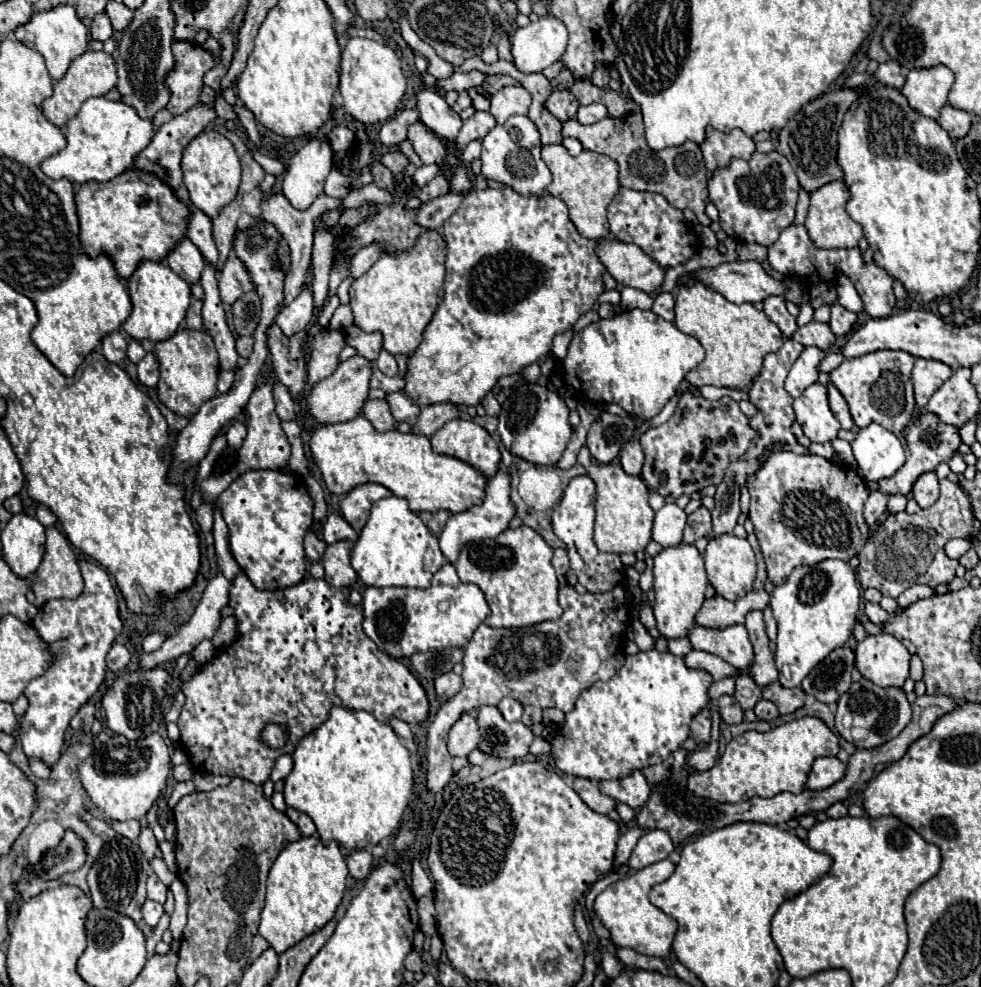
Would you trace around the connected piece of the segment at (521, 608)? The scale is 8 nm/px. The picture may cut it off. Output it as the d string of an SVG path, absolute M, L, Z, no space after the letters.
M522 525L518 529L506 529L502 531L496 539L484 539L478 543L470 543L468 547L462 549L458 563L454 563L458 577L464 583L474 583L478 585L488 601L490 607L490 617L486 617L486 625L490 627L528 627L536 625L548 619L560 619L562 609L558 605L558 579L554 573L554 567L550 563L554 549L548 547L548 543L530 527Z

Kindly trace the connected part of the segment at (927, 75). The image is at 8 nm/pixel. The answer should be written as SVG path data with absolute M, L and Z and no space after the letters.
M946 65L928 69L912 69L906 77L902 93L906 95L912 109L920 111L930 119L938 119L940 109L946 105L948 91L954 83L954 73Z

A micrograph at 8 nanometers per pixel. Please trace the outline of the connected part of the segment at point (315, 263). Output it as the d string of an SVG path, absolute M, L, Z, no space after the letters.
M328 231L314 233L314 249L312 249L312 289L314 289L314 303L318 307L324 305L328 293L328 271L332 267L332 243L334 235Z

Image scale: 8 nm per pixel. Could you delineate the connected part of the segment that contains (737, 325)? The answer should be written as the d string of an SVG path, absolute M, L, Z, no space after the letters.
M694 283L690 287L680 287L676 297L676 327L682 333L696 337L706 349L706 359L692 371L686 379L696 385L714 385L744 389L752 385L752 379L760 373L762 361L768 353L774 353L782 347L782 331L776 323L768 319L764 311L758 311L752 303L730 303L718 291L706 287L704 283Z

